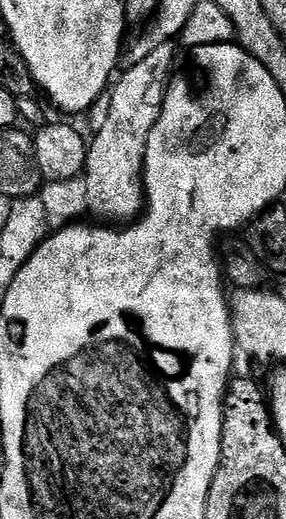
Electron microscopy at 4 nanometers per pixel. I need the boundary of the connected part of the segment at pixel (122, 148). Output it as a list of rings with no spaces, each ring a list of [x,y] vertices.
[[[173,41],[163,42],[146,56],[145,60],[133,63],[111,89],[112,103],[107,118],[99,123],[99,130],[91,139],[88,148],[88,159],[84,165],[82,175],[88,193],[88,208],[94,215],[101,214],[101,219],[111,220],[116,224],[124,224],[129,220],[140,217],[145,205],[144,196],[144,157],[146,156],[146,144],[148,143],[150,132],[157,126],[158,118],[164,107],[164,100],[167,94],[167,86],[176,67],[176,48]]]

